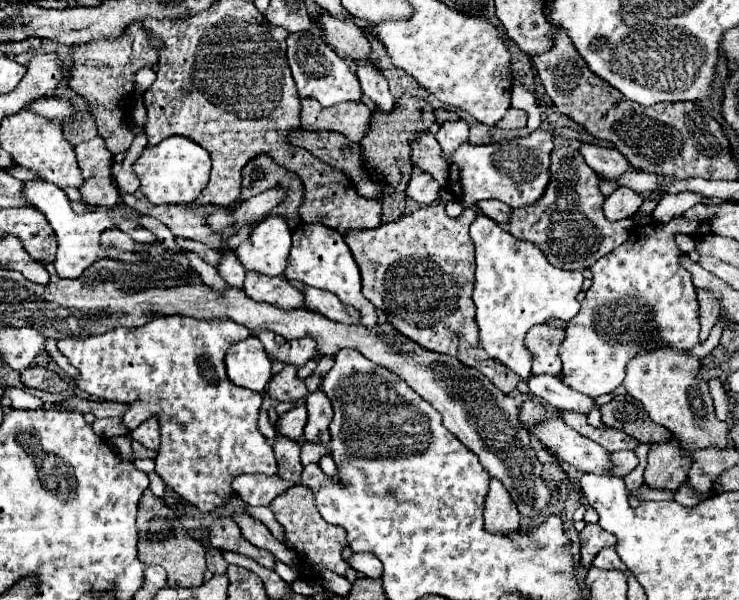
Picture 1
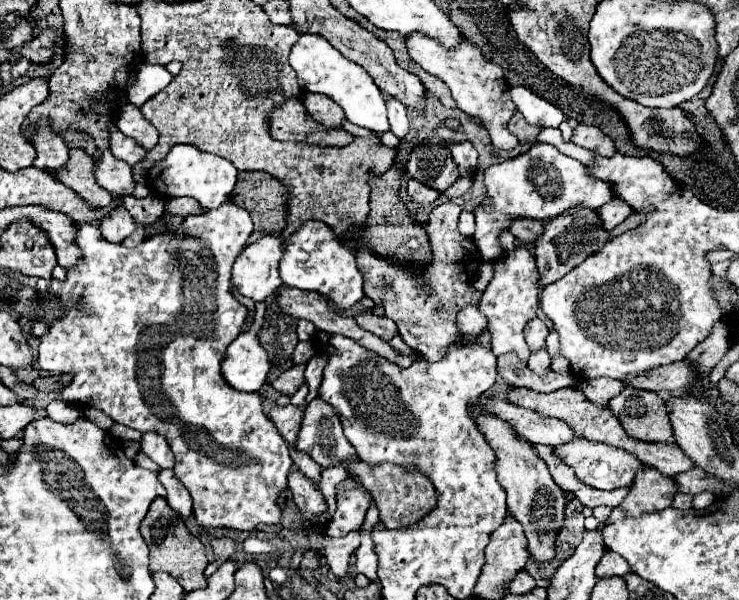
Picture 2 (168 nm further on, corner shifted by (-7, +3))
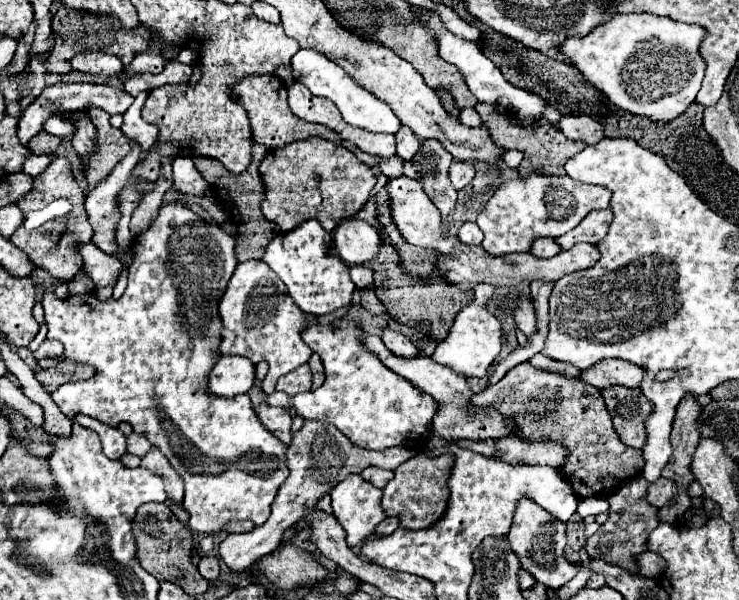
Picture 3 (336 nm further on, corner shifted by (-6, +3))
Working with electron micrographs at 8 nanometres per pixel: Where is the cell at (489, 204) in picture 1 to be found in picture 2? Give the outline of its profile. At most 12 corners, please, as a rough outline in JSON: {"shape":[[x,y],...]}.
{"shape":[[521,219],[511,233],[523,245],[533,245],[543,223]]}

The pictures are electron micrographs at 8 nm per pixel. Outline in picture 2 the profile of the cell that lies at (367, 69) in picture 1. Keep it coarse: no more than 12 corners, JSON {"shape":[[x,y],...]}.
{"shape":[[387,99],[391,131],[397,139],[409,133],[403,103]]}

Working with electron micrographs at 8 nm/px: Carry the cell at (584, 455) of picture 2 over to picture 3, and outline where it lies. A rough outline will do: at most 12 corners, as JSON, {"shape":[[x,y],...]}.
{"shape":[[498,439],[498,459],[560,469],[566,447],[554,441]]}

